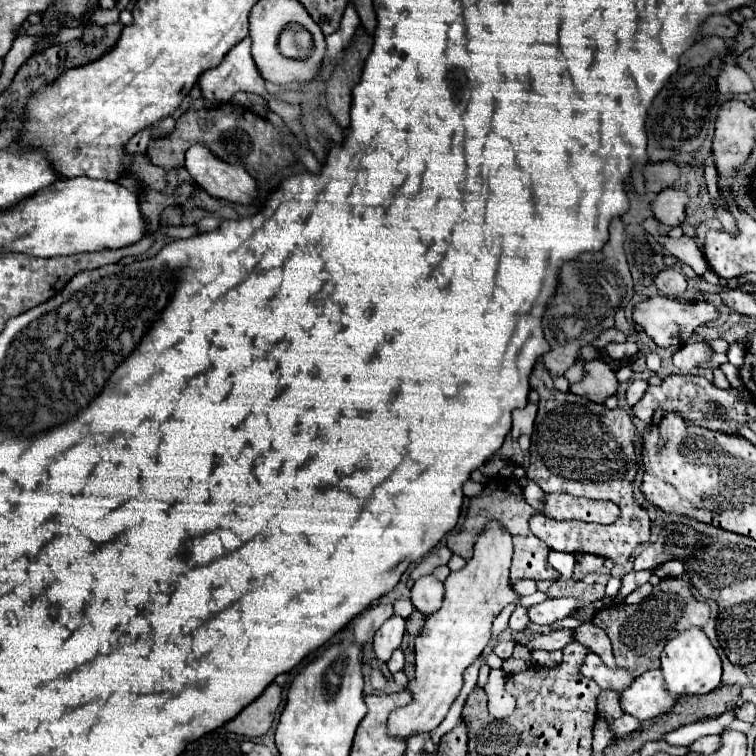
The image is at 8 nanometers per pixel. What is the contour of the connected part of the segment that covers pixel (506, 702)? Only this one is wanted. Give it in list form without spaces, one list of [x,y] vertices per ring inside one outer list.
[[[492,669],[490,679],[484,685],[484,691],[488,695],[490,715],[496,719],[504,719],[516,709],[516,699],[510,693],[506,693],[504,681],[506,681],[506,673],[502,669]]]

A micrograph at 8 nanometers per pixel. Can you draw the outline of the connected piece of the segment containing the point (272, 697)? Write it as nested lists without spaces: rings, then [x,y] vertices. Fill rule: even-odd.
[[[270,683],[256,701],[252,701],[248,707],[244,707],[224,727],[232,733],[246,735],[246,737],[266,735],[276,717],[276,709],[278,709],[280,701],[282,701],[282,689],[276,683]]]

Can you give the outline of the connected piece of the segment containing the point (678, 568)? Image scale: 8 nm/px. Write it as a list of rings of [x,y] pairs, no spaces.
[[[673,559],[658,566],[653,573],[660,579],[681,577],[685,573],[685,564],[683,561]]]

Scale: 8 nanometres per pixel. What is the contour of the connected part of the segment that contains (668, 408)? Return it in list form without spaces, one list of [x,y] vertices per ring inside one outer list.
[[[670,375],[662,381],[662,385],[648,387],[646,395],[632,407],[632,411],[638,419],[642,419],[644,423],[650,423],[654,411],[658,411],[660,407],[664,413],[680,413],[686,423],[694,423],[694,425],[700,425],[712,431],[724,431],[724,433],[738,435],[736,429],[740,425],[748,425],[748,411],[746,411],[748,403],[752,403],[750,393],[744,395],[734,387],[718,389],[712,381],[704,377]]]

